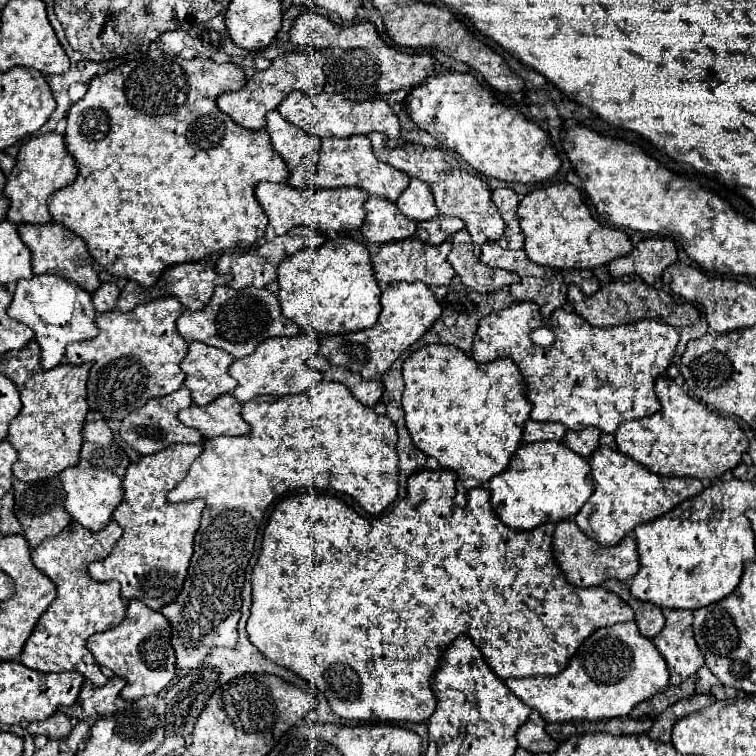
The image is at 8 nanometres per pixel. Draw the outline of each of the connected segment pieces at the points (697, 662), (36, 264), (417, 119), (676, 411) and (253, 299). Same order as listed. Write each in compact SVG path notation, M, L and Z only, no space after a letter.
M663 608L665 628L653 638L653 644L667 662L671 684L681 684L693 676L703 664L703 652L697 648L691 632L691 610Z
M19 224L17 230L23 244L31 250L31 266L35 274L63 276L75 282L77 286L81 286L89 294L93 294L101 286L99 276L93 270L93 258L87 250L87 244L79 236L75 236L71 230L63 228L61 224L49 224L47 228L33 228L33 224Z
M473 74L429 76L407 96L407 112L417 128L429 132L447 150L457 152L475 172L503 182L539 184L561 168L549 136L517 110L501 104Z
M665 374L657 378L655 394L661 402L661 410L657 414L639 420L625 420L617 428L615 442L619 452L655 474L693 476L699 480L719 478L723 472L733 470L741 462L747 450L747 436L735 420L709 412L705 404L689 398L683 388Z
M217 286L215 294L211 296L209 304L203 310L197 312L183 312L177 318L177 328L179 334L187 340L199 340L203 344L221 348L229 352L235 358L245 358L249 356L259 342L273 338L273 336L297 336L301 328L293 322L289 322L279 308L279 300L275 294L271 294L265 288L243 288L243 290L233 290L229 286Z

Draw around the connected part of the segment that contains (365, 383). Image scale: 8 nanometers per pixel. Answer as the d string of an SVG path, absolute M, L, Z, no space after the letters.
M361 380L355 386L351 386L353 396L361 400L365 406L375 406L383 394L383 384L379 380Z

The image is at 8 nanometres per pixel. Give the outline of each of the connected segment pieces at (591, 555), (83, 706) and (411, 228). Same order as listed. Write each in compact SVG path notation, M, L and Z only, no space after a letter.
M573 520L557 522L553 534L553 558L565 578L575 586L599 586L609 578L617 578L621 582L631 580L639 570L637 546L633 536L625 536L617 546L601 546L595 540L587 538Z
M113 676L107 680L105 686L95 688L89 680L83 680L81 684L81 694L73 706L61 706L59 710L65 712L71 718L89 718L95 714L113 714L115 708L115 698L119 696L125 680L119 676Z
M371 196L365 202L365 222L361 226L361 234L369 244L385 244L411 238L415 234L415 222L405 218L399 208L385 200Z

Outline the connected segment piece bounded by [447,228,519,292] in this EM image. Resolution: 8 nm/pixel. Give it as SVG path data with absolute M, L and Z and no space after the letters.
M463 228L453 234L453 250L449 254L449 262L455 268L457 276L465 286L475 292L493 292L493 290L509 290L513 282L519 280L517 274L509 274L505 270L495 270L483 264L473 254L473 242L469 232Z

